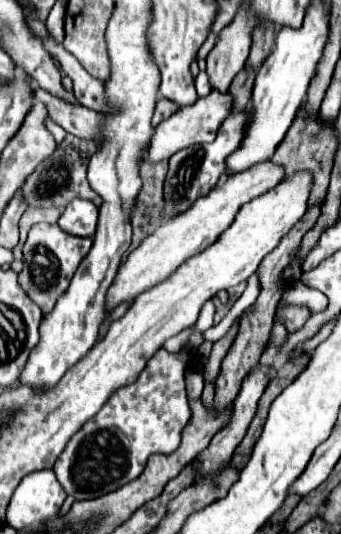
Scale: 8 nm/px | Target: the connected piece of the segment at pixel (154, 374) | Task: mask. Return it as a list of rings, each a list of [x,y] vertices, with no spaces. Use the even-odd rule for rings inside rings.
[[[186,345],[180,353],[160,349],[146,363],[136,383],[118,389],[106,405],[72,435],[54,465],[54,473],[68,495],[82,501],[116,491],[144,471],[152,453],[174,453],[178,449],[182,429],[192,417],[184,378],[186,361],[192,353],[196,353],[194,345]]]

